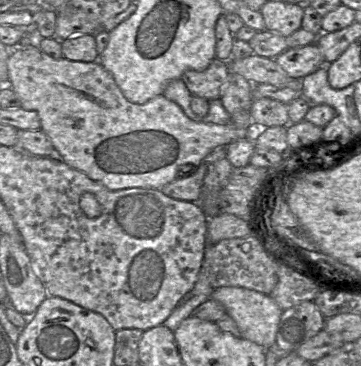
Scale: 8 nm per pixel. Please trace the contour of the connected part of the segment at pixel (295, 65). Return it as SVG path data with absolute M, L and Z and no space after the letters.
M313 43L303 47L288 48L275 58L277 64L291 77L302 79L325 66L324 58Z

